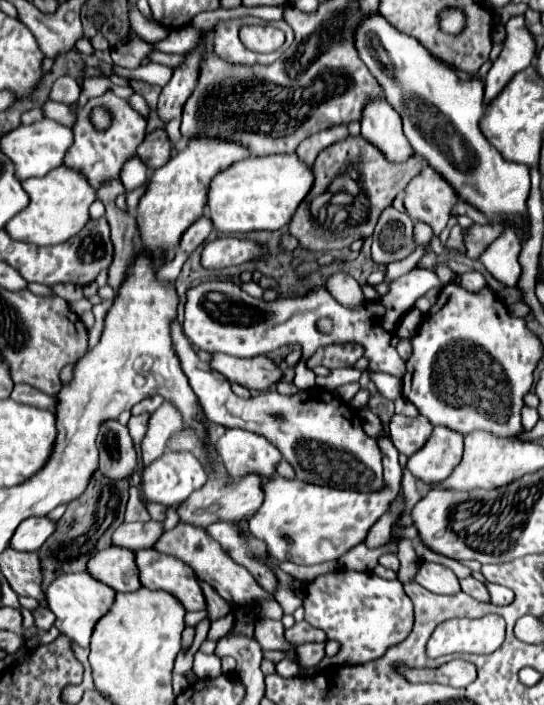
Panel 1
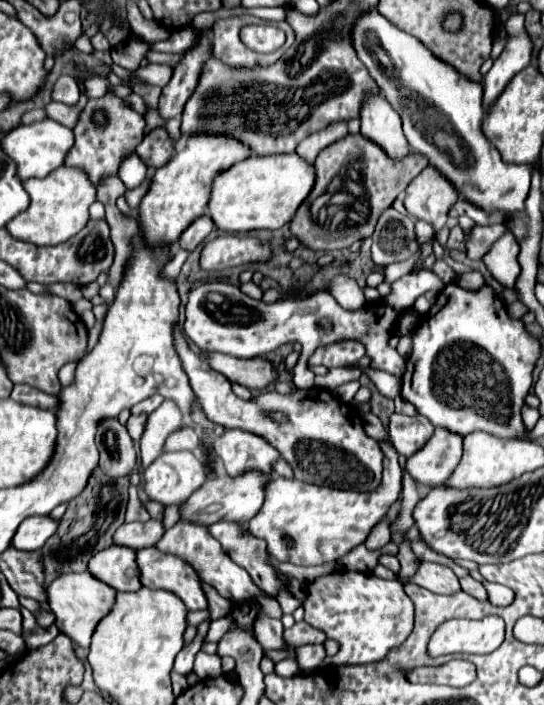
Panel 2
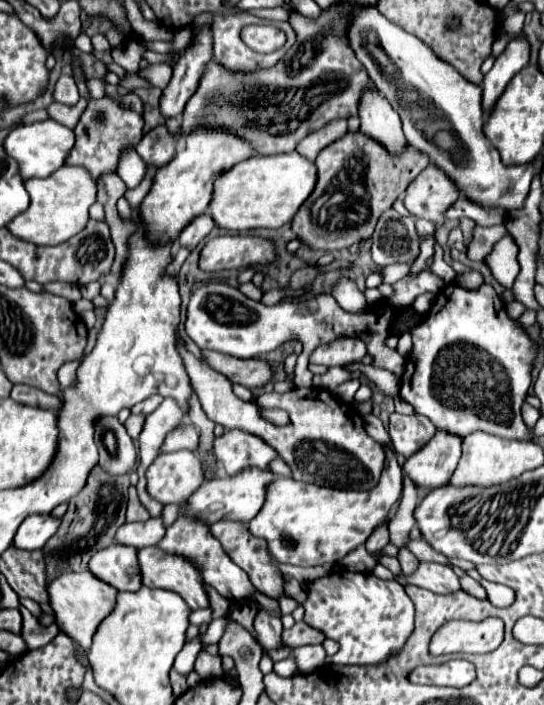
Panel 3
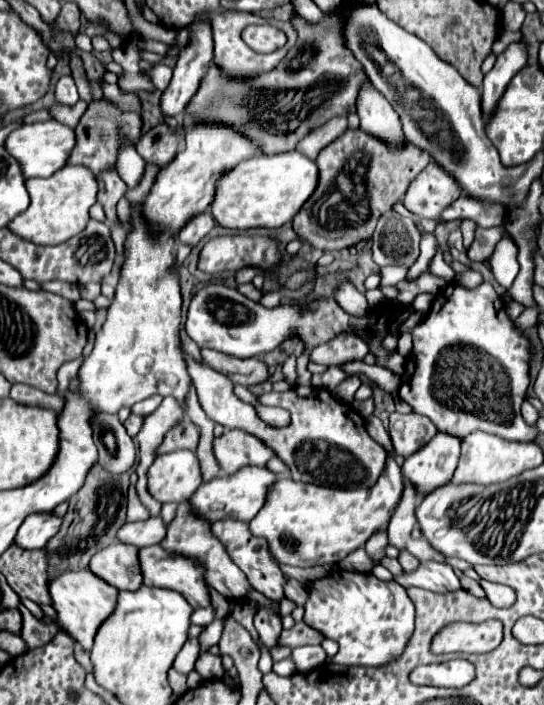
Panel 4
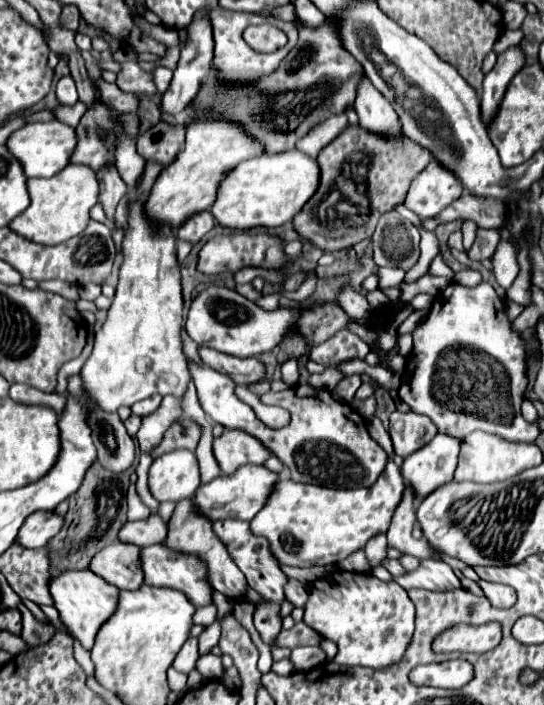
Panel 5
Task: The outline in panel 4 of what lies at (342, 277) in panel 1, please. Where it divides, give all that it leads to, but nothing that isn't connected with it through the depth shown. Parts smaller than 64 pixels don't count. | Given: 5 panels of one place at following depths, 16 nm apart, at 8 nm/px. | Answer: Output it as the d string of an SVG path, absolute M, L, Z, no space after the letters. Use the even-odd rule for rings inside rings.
M344 282L336 292L336 302L350 314L350 316L366 316L370 312L370 304L366 302L364 294L358 292L350 282Z

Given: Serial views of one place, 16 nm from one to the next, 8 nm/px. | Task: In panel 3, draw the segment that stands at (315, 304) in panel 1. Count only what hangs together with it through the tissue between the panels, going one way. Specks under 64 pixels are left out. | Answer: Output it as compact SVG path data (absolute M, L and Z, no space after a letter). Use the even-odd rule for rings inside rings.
M424 270L418 276L404 276L400 282L394 284L396 294L388 298L390 306L394 308L368 308L364 314L350 314L342 310L332 296L318 296L306 302L280 302L272 308L266 308L262 302L246 298L238 288L228 284L206 284L192 292L186 324L184 330L188 336L200 346L208 350L216 350L222 354L230 354L236 358L254 358L266 352L276 350L286 340L300 340L303 344L303 360L308 362L312 350L320 344L328 344L338 336L358 336L366 342L368 354L374 356L374 364L380 368L390 370L396 376L405 372L406 360L396 352L390 350L384 340L390 334L390 326L400 310L412 306L414 298L424 292L440 292L444 288L444 280L434 276L430 270Z

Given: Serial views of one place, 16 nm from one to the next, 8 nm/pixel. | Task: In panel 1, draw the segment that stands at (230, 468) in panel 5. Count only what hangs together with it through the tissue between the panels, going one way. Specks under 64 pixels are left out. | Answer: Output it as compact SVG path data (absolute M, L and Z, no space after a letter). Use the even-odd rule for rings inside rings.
M226 430L226 434L214 442L214 448L232 478L250 472L258 472L266 478L274 476L274 468L282 460L282 454L264 440L264 436L248 430Z

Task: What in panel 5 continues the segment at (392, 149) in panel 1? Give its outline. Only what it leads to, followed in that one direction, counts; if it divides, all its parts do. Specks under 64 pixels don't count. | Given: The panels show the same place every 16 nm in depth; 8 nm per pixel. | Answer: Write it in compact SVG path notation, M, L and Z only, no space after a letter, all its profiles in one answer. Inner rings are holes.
M366 76L360 80L360 88L356 88L354 110L360 118L362 128L382 136L398 136L400 122L392 104L384 100L384 96L372 86Z

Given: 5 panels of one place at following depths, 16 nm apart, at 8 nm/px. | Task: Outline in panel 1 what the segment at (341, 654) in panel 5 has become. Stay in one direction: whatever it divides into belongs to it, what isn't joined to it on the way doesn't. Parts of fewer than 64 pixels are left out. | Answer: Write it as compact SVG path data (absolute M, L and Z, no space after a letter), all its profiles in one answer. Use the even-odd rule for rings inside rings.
M336 570L318 576L306 586L304 610L304 620L314 628L324 630L330 640L340 642L340 652L324 657L314 668L301 668L301 676L310 676L330 666L374 662L382 658L382 650L404 642L414 622L412 600L406 596L404 588L400 590L400 582L378 578L372 572Z

